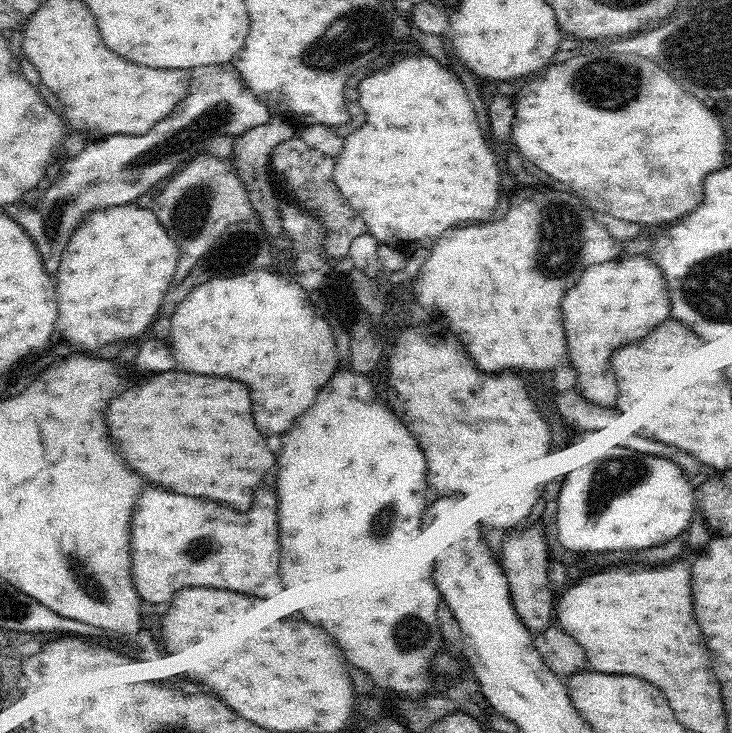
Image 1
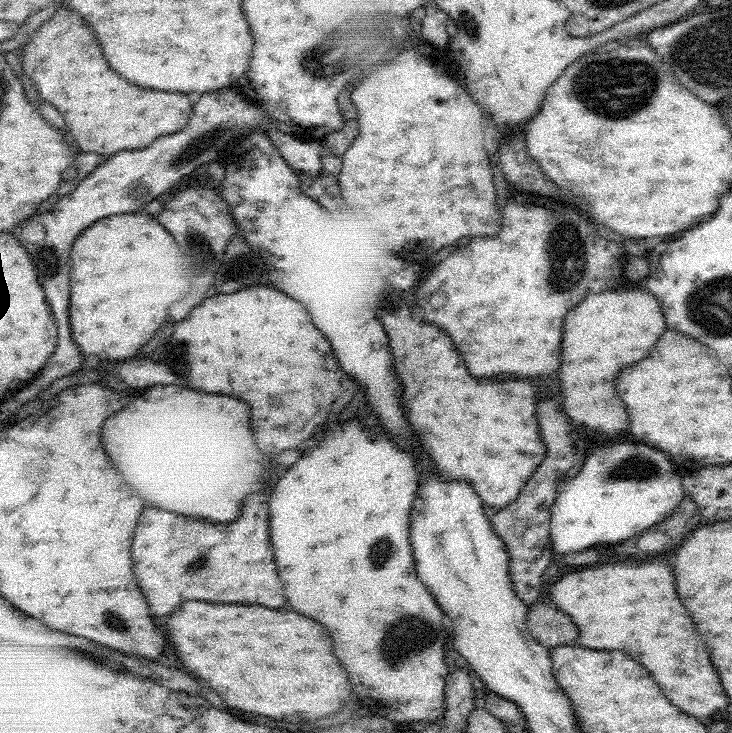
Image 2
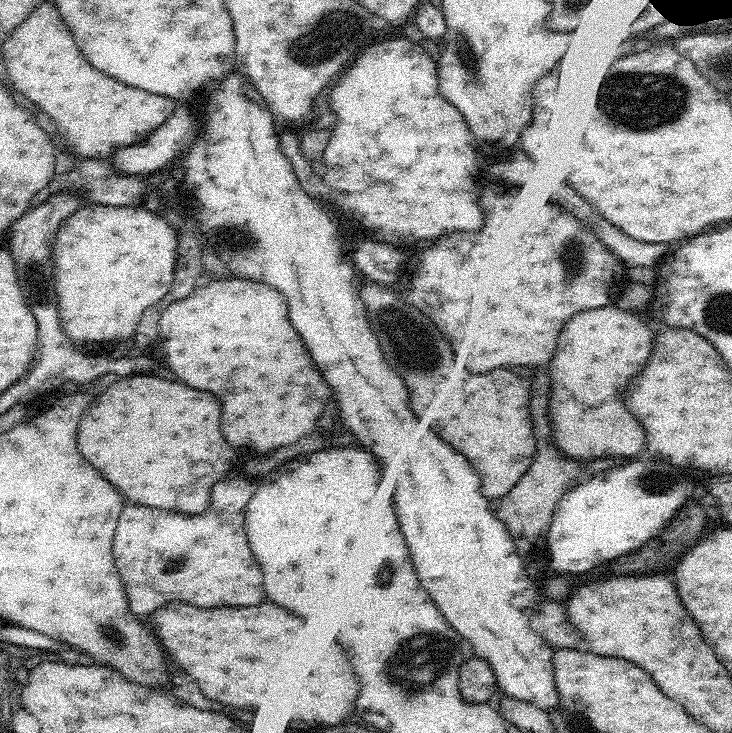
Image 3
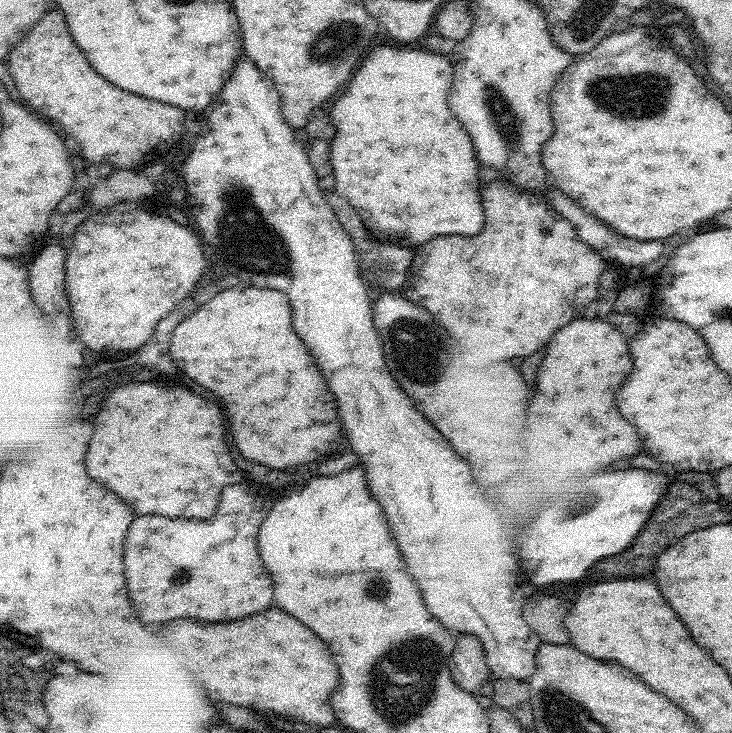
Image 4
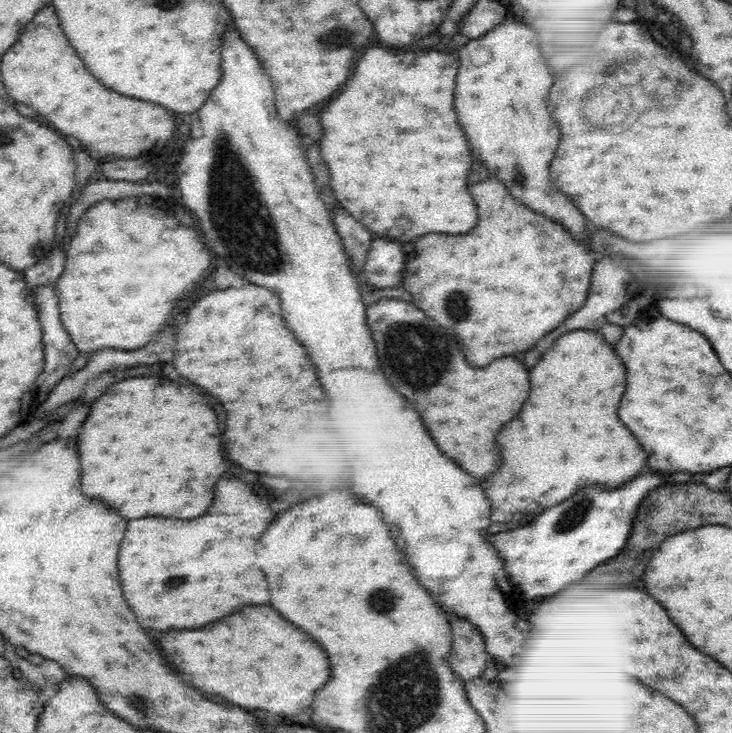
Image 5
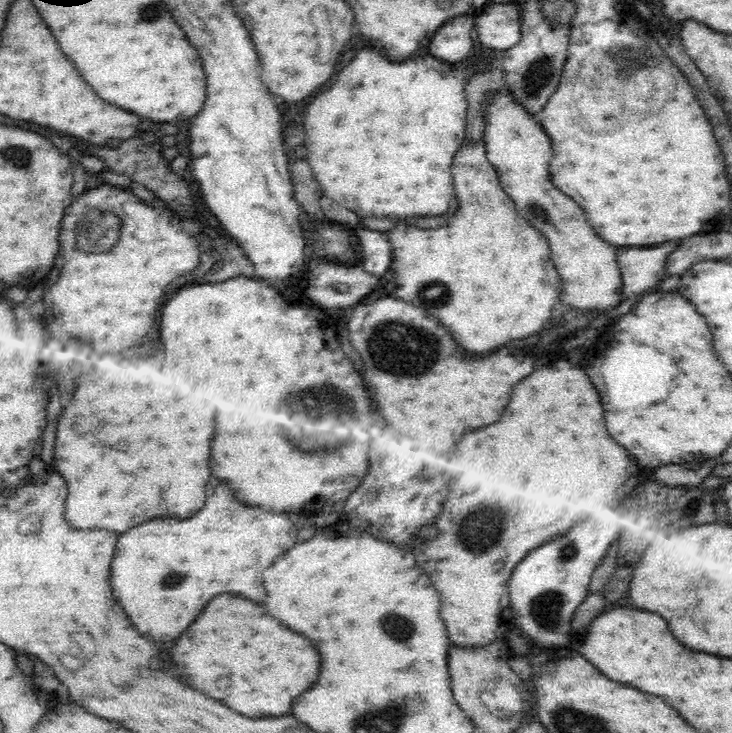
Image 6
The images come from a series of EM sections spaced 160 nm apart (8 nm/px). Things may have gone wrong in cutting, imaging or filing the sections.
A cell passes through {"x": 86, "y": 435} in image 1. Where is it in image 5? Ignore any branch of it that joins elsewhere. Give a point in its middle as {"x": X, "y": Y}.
{"x": 44, "y": 566}

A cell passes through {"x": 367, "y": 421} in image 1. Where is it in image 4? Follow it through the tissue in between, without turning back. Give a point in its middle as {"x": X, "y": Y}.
{"x": 334, "y": 565}

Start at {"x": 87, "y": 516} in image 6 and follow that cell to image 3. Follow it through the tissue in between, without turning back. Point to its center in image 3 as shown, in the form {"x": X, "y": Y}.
{"x": 146, "y": 435}

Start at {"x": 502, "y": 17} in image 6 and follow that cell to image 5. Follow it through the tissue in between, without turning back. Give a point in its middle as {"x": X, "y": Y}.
{"x": 487, "y": 13}

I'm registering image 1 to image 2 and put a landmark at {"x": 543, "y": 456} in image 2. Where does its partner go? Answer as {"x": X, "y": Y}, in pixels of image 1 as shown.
{"x": 539, "y": 448}

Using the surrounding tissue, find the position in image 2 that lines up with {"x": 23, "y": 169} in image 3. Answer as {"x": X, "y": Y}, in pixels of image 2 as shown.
{"x": 38, "y": 176}

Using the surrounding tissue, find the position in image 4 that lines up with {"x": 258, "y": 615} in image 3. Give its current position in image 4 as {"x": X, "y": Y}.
{"x": 271, "y": 621}

